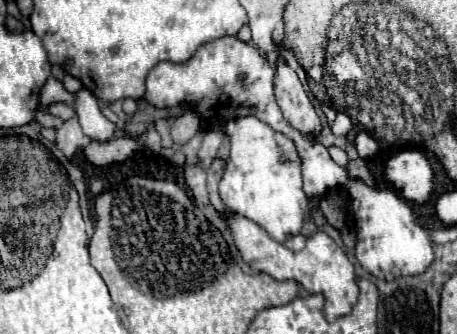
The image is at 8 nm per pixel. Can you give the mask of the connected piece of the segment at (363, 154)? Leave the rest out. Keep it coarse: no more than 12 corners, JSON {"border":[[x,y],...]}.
{"border":[[366,130],[356,136],[360,158],[378,154],[378,144]]}

